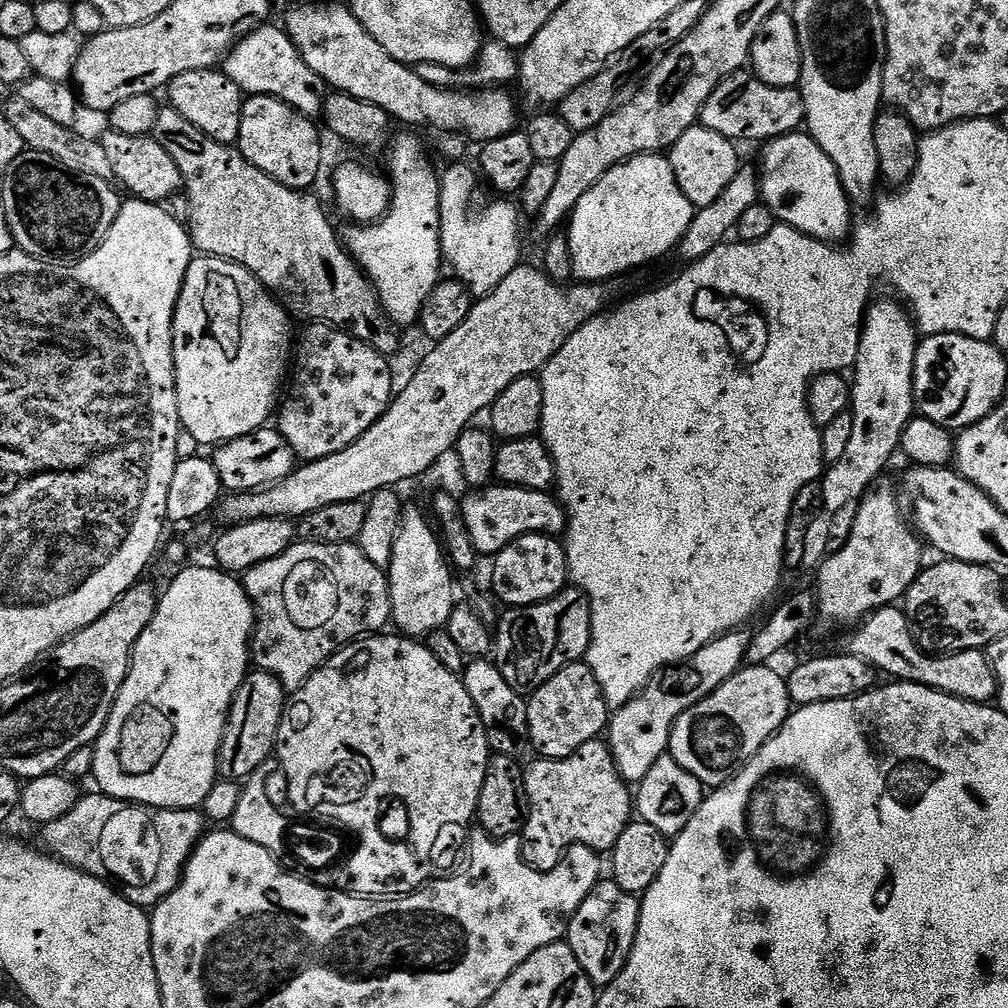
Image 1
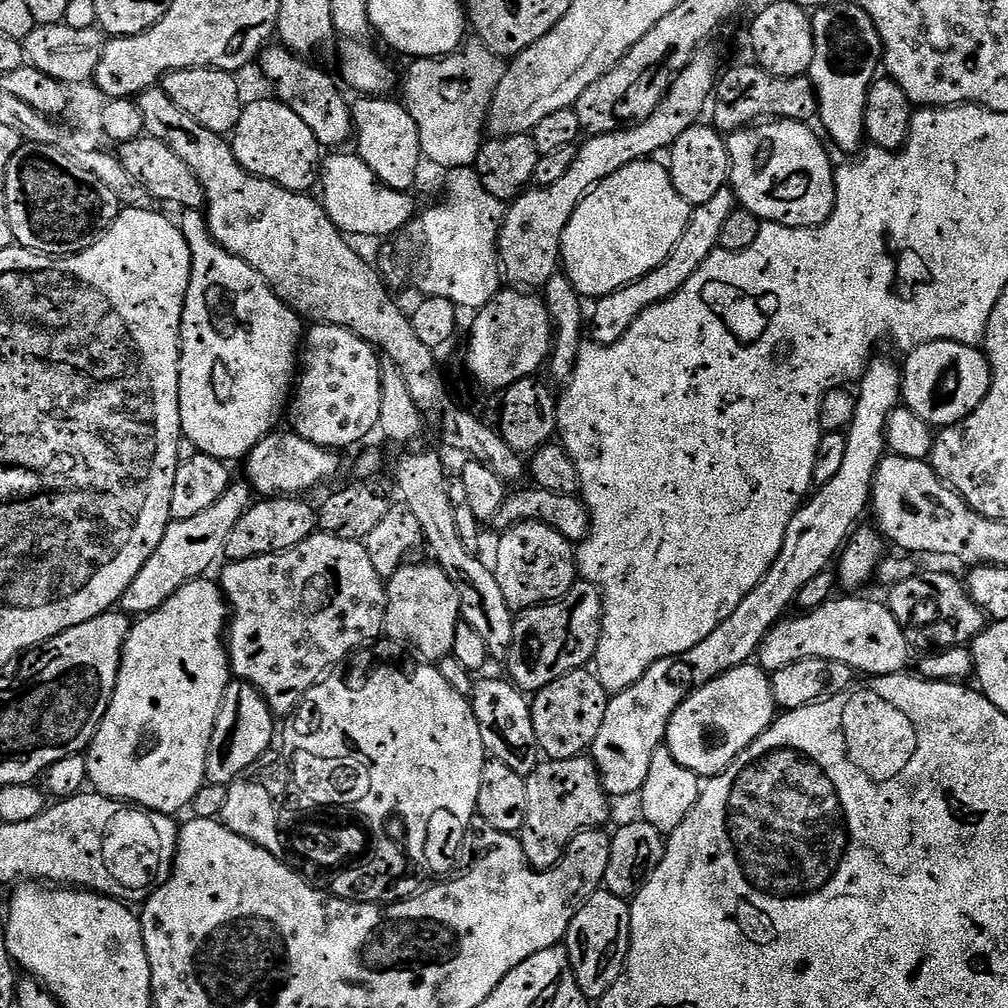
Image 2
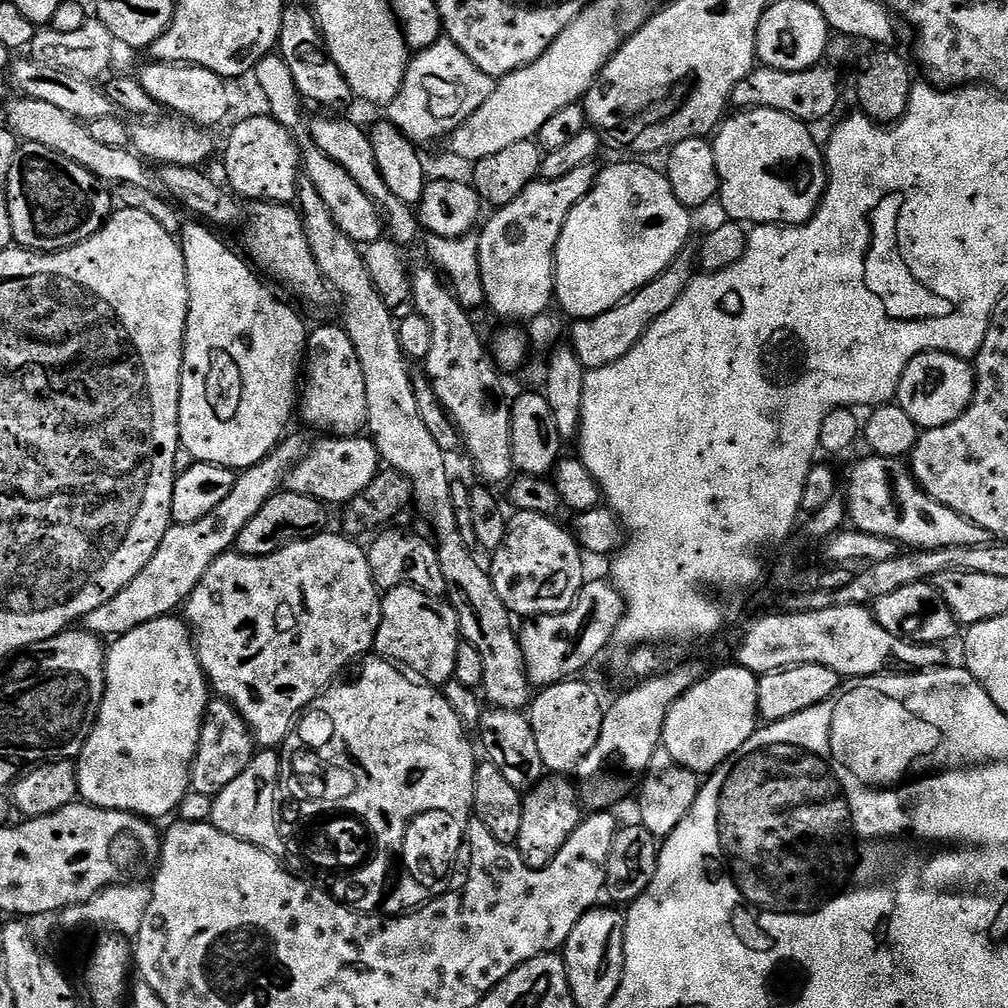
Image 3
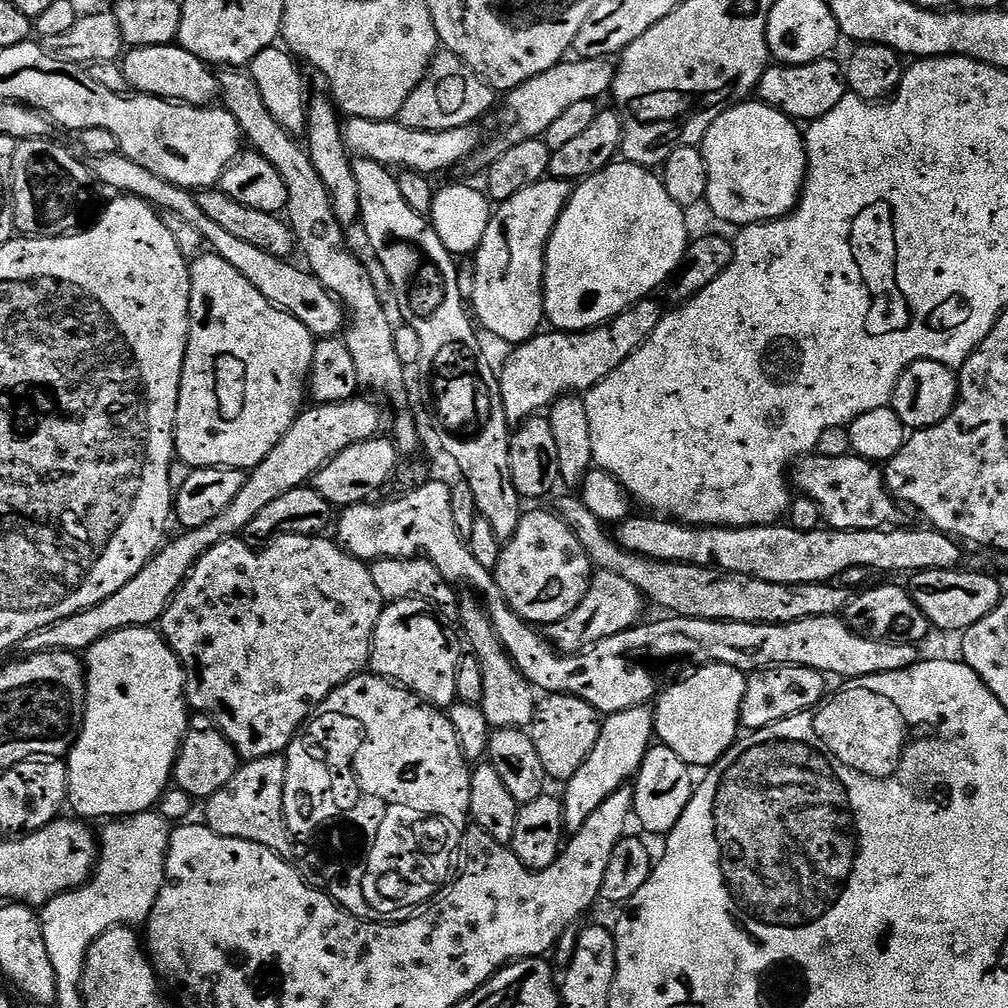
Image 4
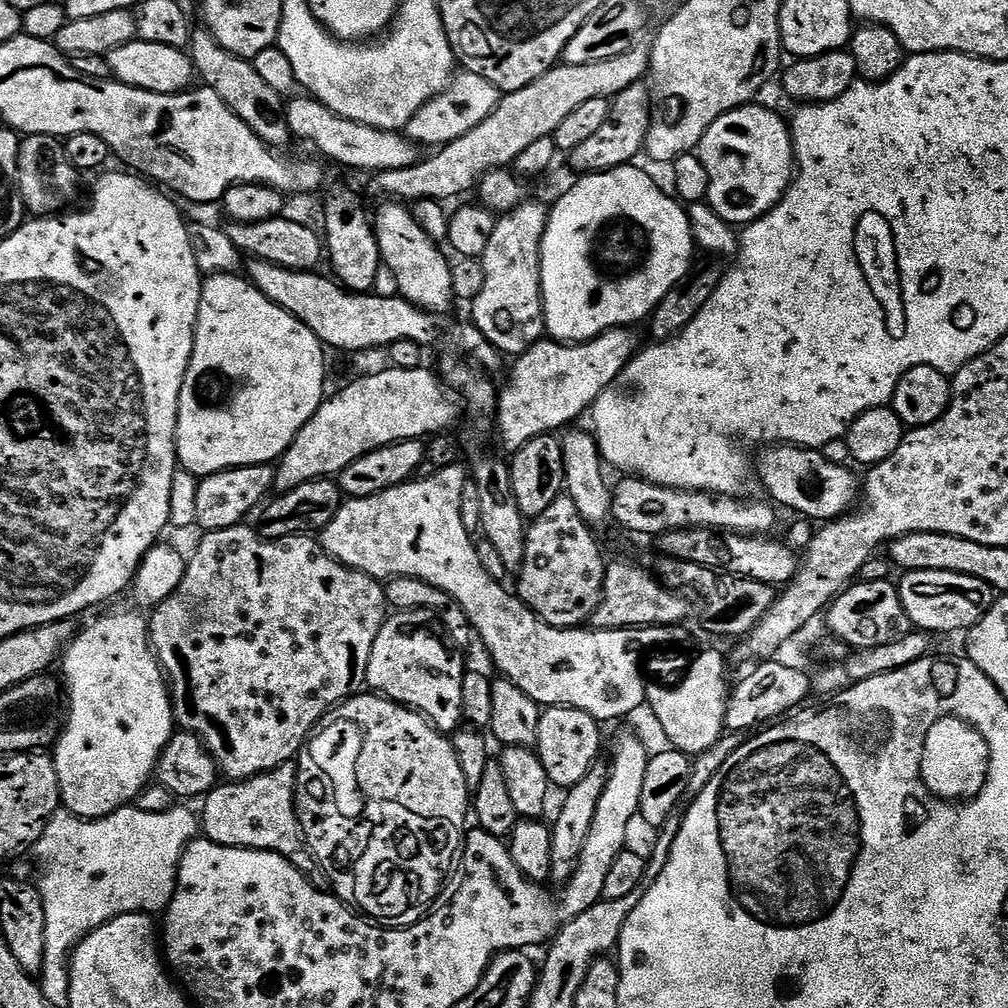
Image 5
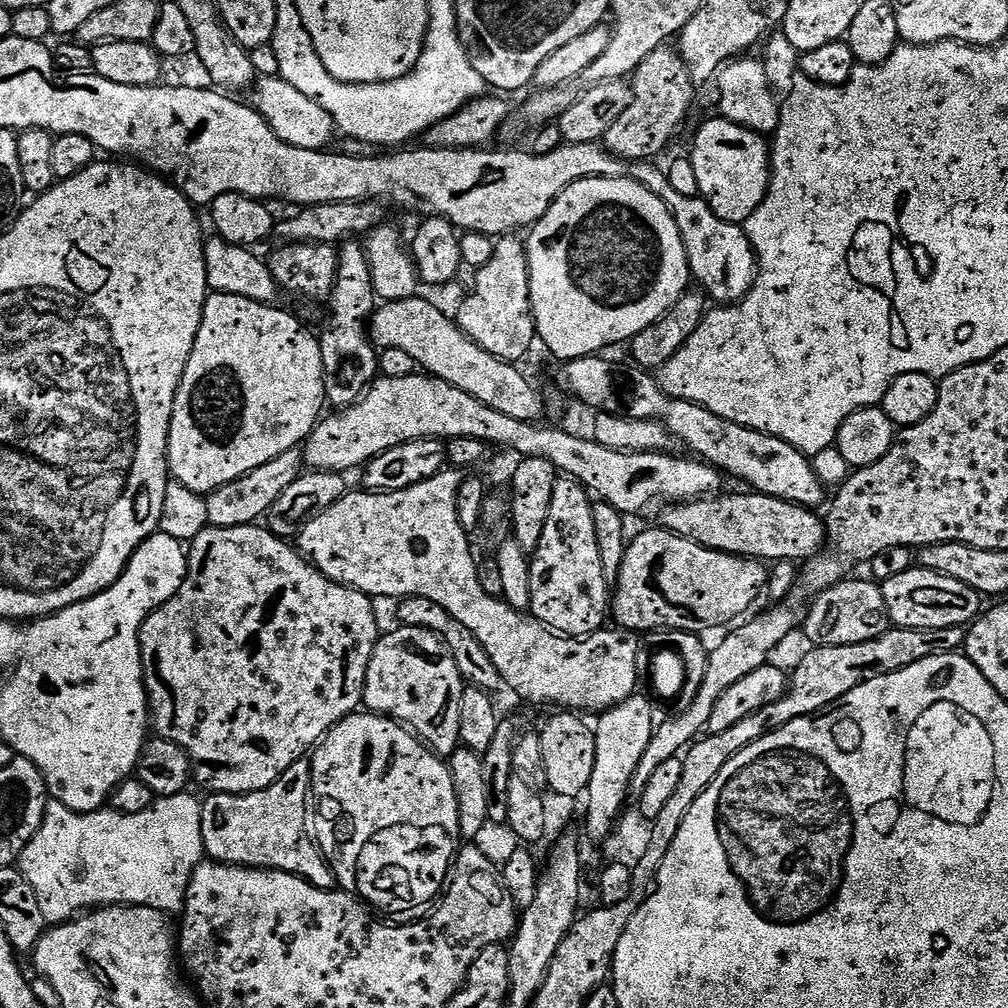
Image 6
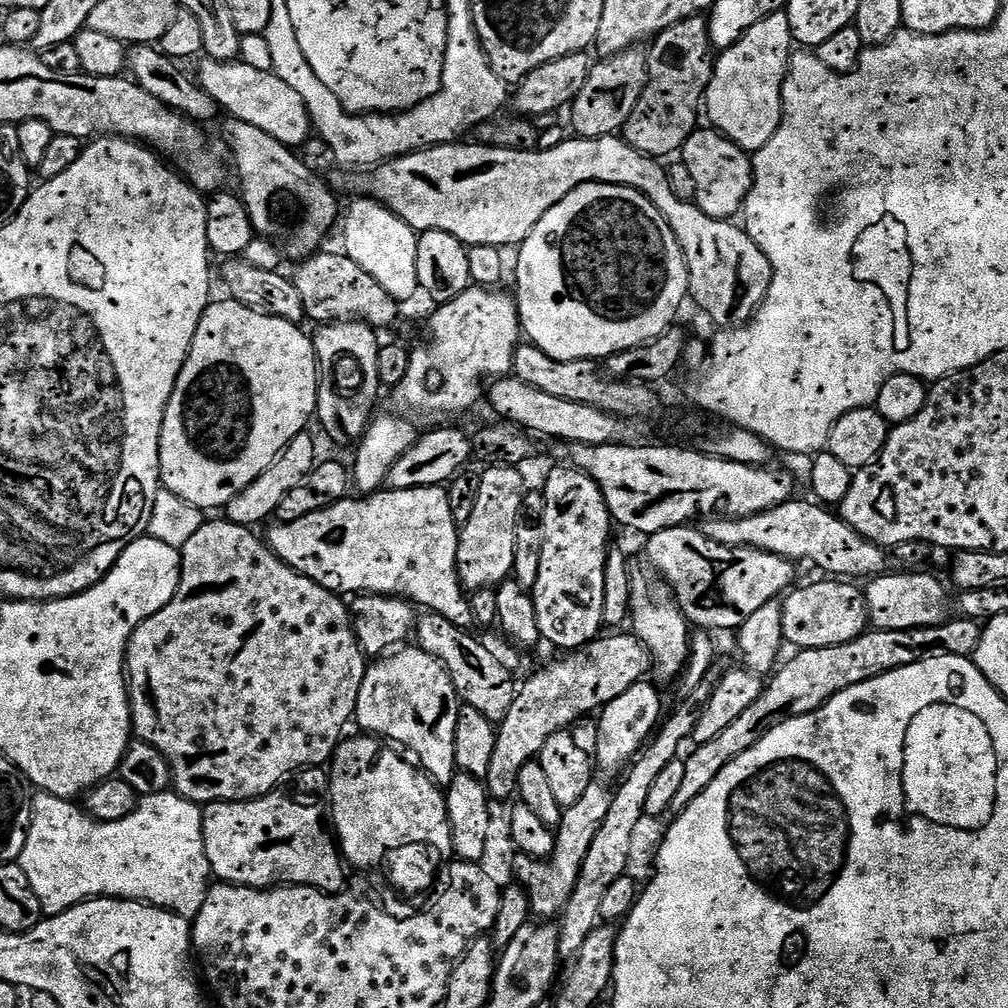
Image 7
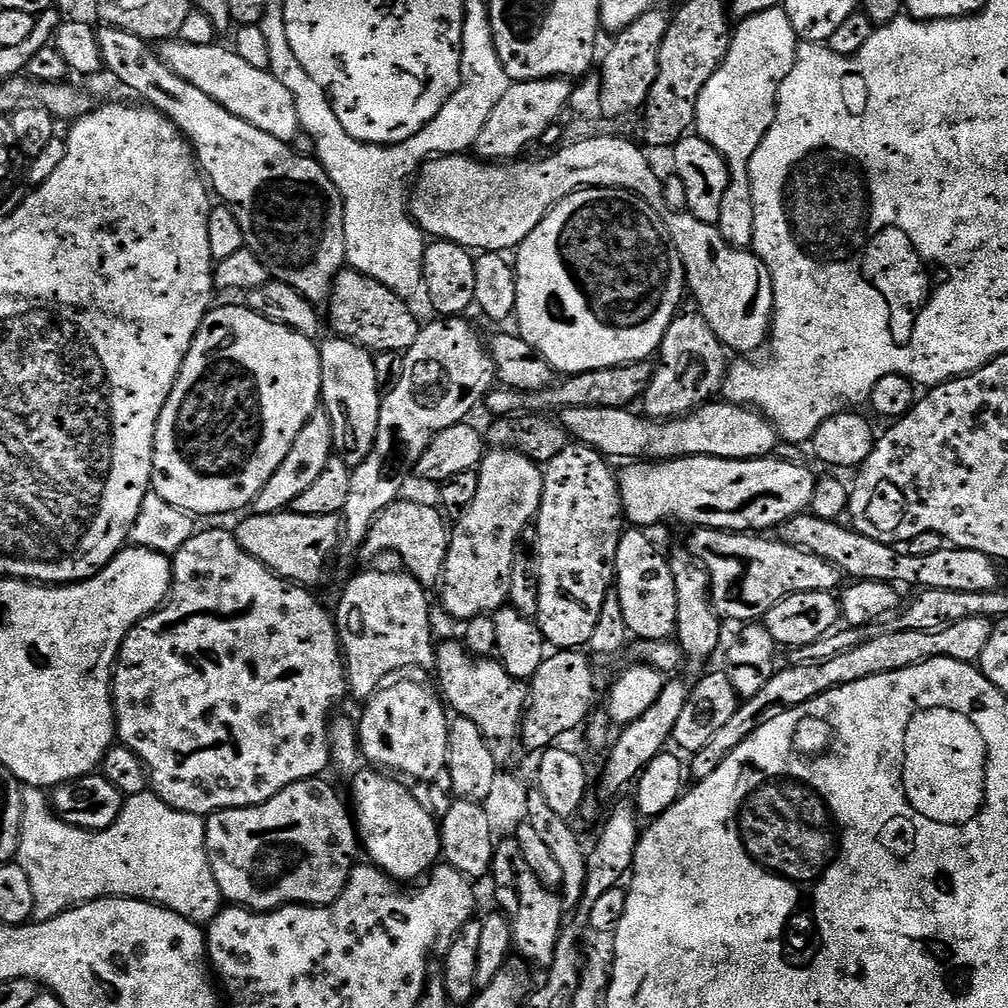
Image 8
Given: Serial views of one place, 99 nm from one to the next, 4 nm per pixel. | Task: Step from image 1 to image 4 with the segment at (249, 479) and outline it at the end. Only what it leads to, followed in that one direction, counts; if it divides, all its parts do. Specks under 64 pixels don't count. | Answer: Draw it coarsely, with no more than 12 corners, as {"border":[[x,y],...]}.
{"border":[[395,439],[342,450],[310,484],[333,509],[366,504],[402,463]]}

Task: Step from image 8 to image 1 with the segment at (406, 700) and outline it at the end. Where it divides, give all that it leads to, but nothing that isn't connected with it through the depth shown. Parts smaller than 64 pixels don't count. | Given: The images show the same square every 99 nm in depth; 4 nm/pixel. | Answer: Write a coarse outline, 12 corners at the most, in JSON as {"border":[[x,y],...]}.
{"border":[[405,507],[386,569],[393,625],[427,638],[458,597],[437,529]]}

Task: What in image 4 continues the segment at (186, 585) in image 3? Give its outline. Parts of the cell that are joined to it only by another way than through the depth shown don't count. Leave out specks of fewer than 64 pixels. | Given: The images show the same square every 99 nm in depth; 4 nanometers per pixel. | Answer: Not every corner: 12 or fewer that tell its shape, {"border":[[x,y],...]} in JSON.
{"border":[[372,400],[308,406],[247,473],[238,498],[181,531],[122,590],[24,641],[87,653],[155,625],[218,542],[381,435]]}

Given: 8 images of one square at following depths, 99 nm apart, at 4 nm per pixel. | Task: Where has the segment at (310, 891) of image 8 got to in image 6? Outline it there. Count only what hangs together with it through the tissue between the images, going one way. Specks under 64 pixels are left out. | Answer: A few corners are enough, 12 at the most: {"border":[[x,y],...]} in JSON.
{"border":[[312,766],[200,806],[209,861],[316,888],[337,873],[310,835]]}

